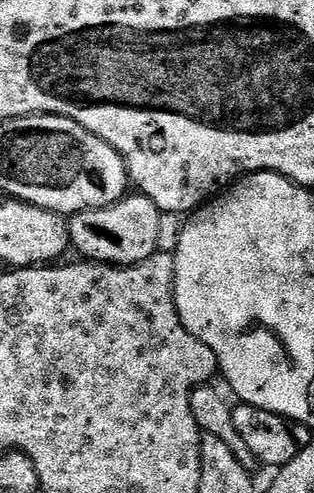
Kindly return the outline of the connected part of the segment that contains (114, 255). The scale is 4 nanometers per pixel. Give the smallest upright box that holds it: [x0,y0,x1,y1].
[66,195,161,265]

